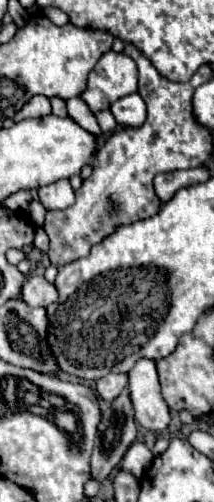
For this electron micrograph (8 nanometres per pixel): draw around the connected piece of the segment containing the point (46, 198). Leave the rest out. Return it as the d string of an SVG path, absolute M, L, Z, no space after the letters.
M57 180L39 188L39 200L47 210L65 210L75 200L69 180Z

